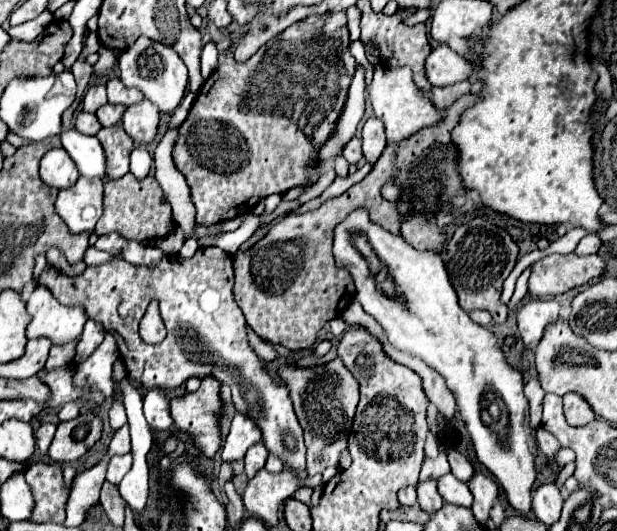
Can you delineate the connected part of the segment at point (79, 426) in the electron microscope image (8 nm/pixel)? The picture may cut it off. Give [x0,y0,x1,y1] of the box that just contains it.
[49,413,101,463]

